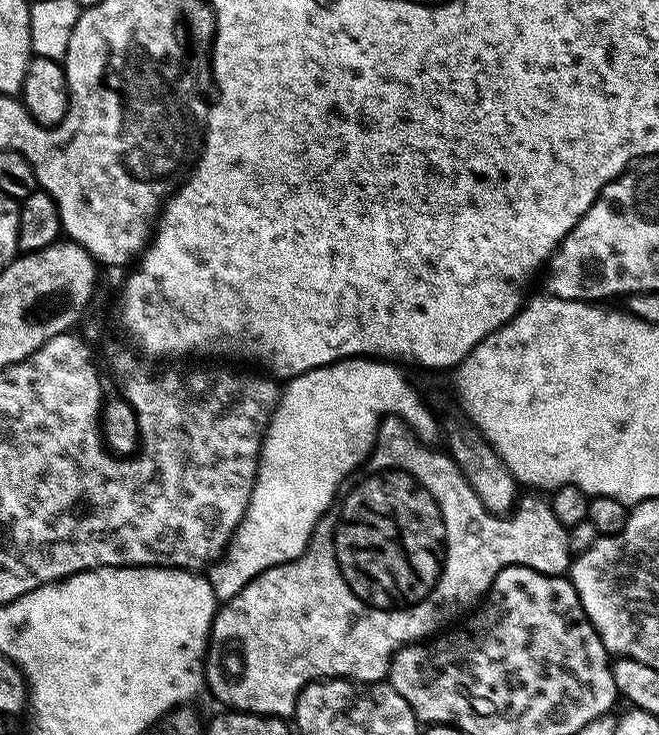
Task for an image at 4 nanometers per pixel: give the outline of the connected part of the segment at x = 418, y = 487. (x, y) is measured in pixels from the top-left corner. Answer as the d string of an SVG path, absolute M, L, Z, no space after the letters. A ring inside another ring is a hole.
M385 416L380 422L380 431L376 433L376 443L368 453L368 459L341 484L339 495L316 523L316 528L312 531L312 539L308 541L308 549L289 564L279 564L266 569L265 572L259 572L248 585L238 590L238 594L234 594L234 598L223 601L219 605L217 614L212 620L212 635L208 637L208 650L204 657L204 679L207 691L209 693L212 691L213 698L221 700L225 709L257 712L260 716L288 718L296 711L296 700L300 697L300 691L315 681L329 678L347 678L362 684L383 681L388 675L388 667L392 665L393 658L405 644L415 644L425 638L435 637L441 629L453 623L451 620L455 616L463 617L487 593L494 578L503 568L517 564L523 568L533 568L547 576L565 575L570 568L568 529L562 526L562 522L558 522L558 518L554 518L552 505L545 497L544 500L540 497L543 495L528 495L532 496L524 494L519 497L516 507L510 513L510 518L495 516L494 513L486 510L486 506L482 506L478 494L474 494L470 482L466 482L460 468L452 461L447 451L435 452L432 446L421 440L409 428L405 420L399 420L397 416Z

